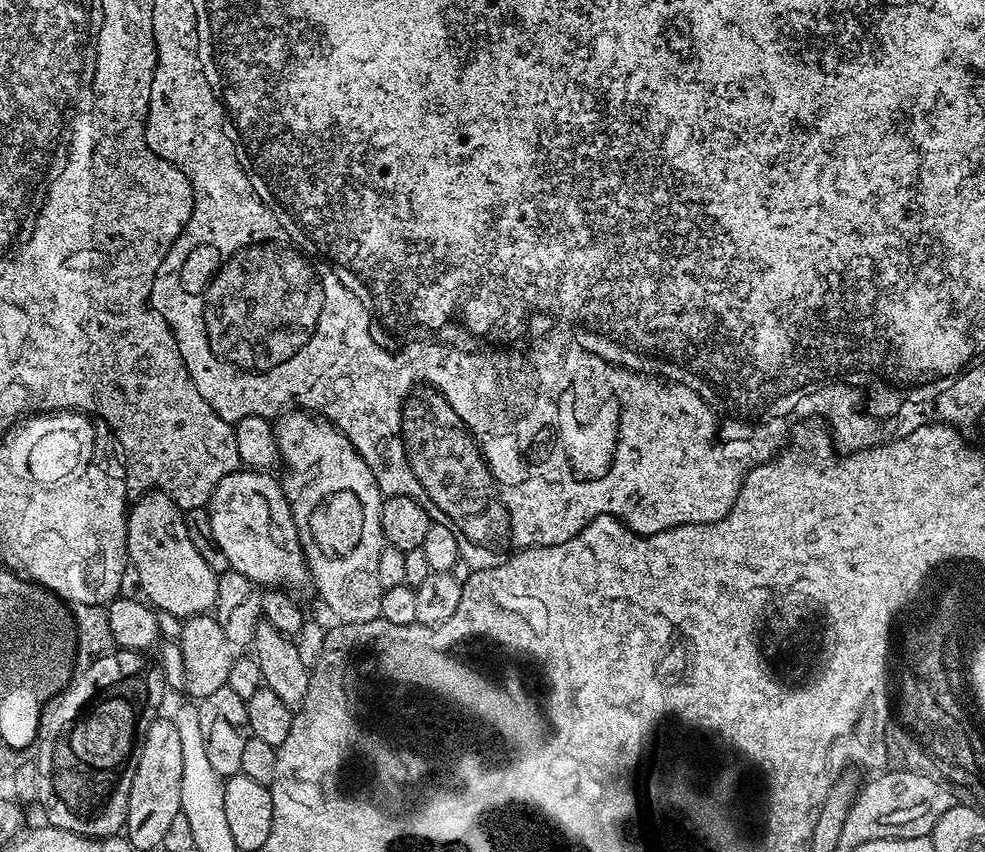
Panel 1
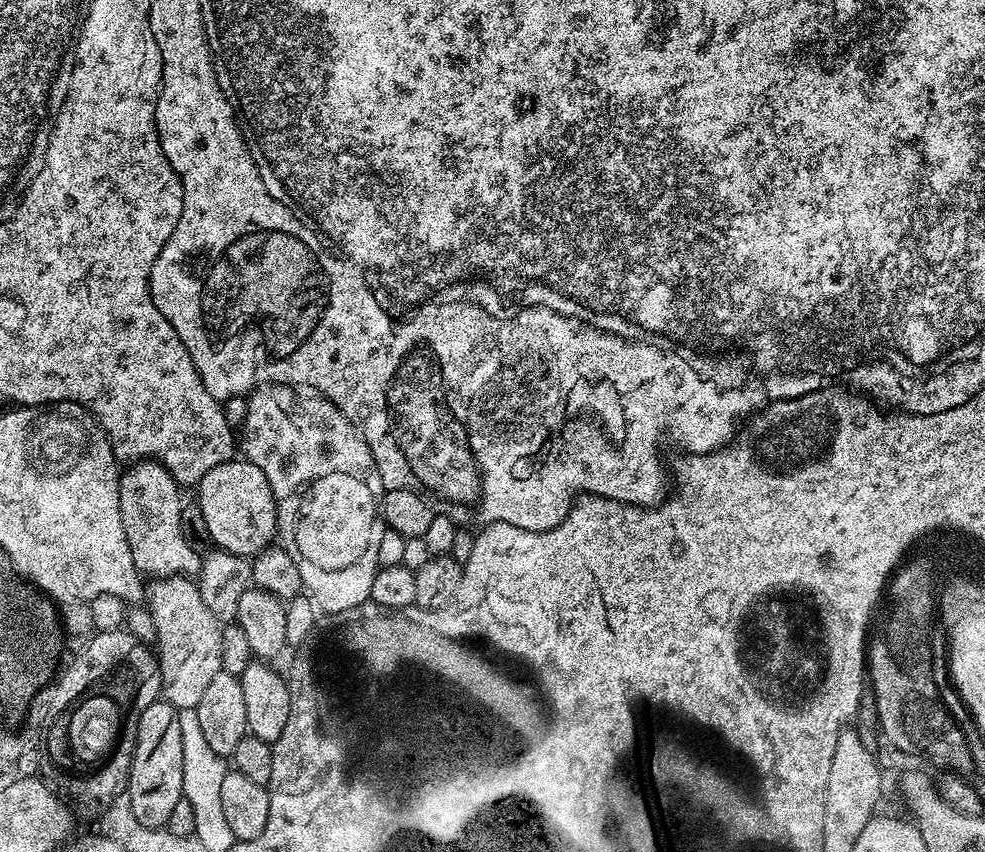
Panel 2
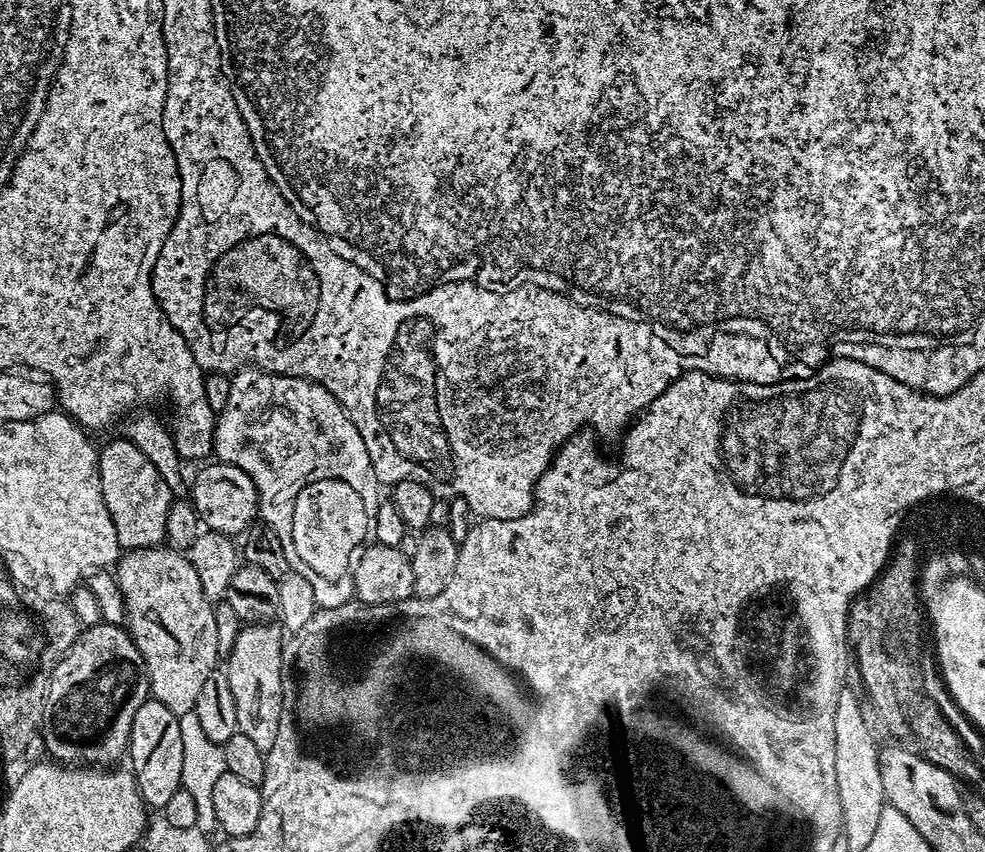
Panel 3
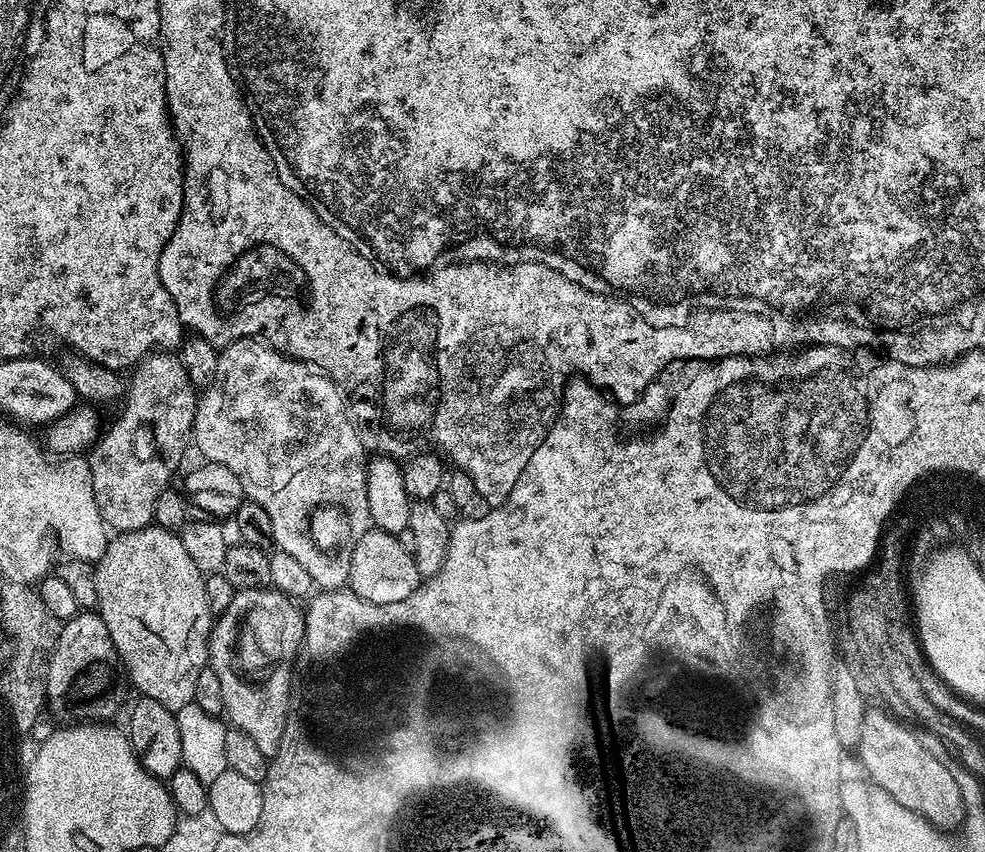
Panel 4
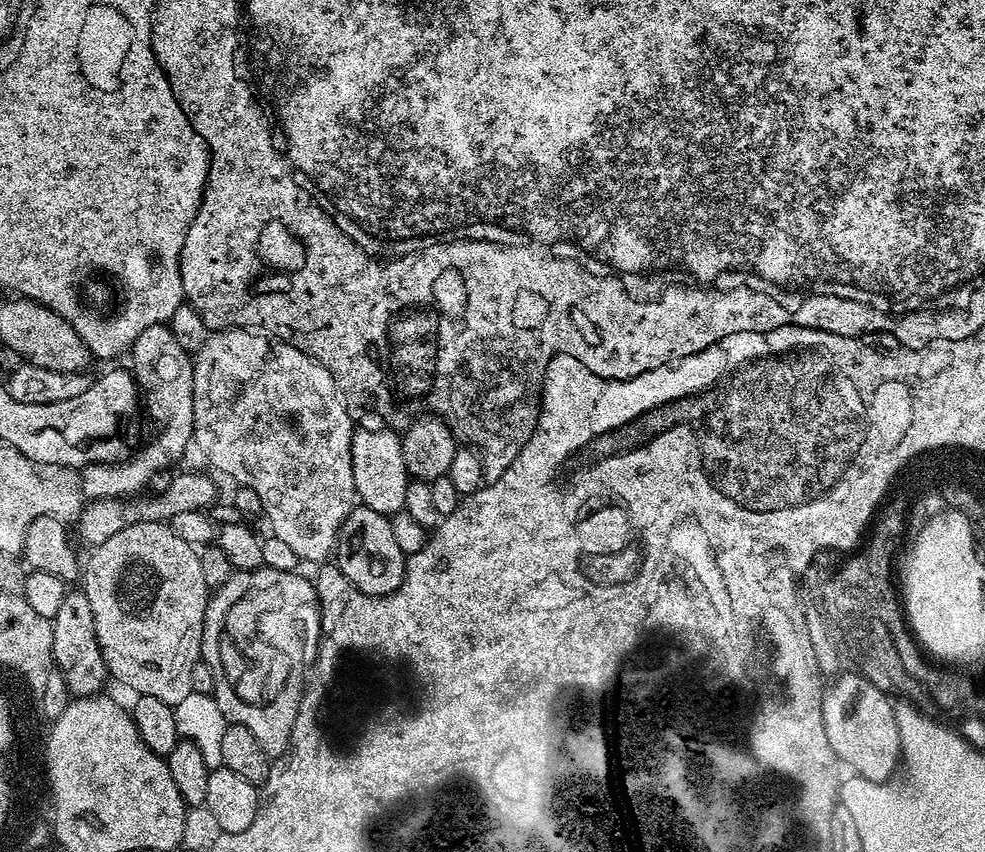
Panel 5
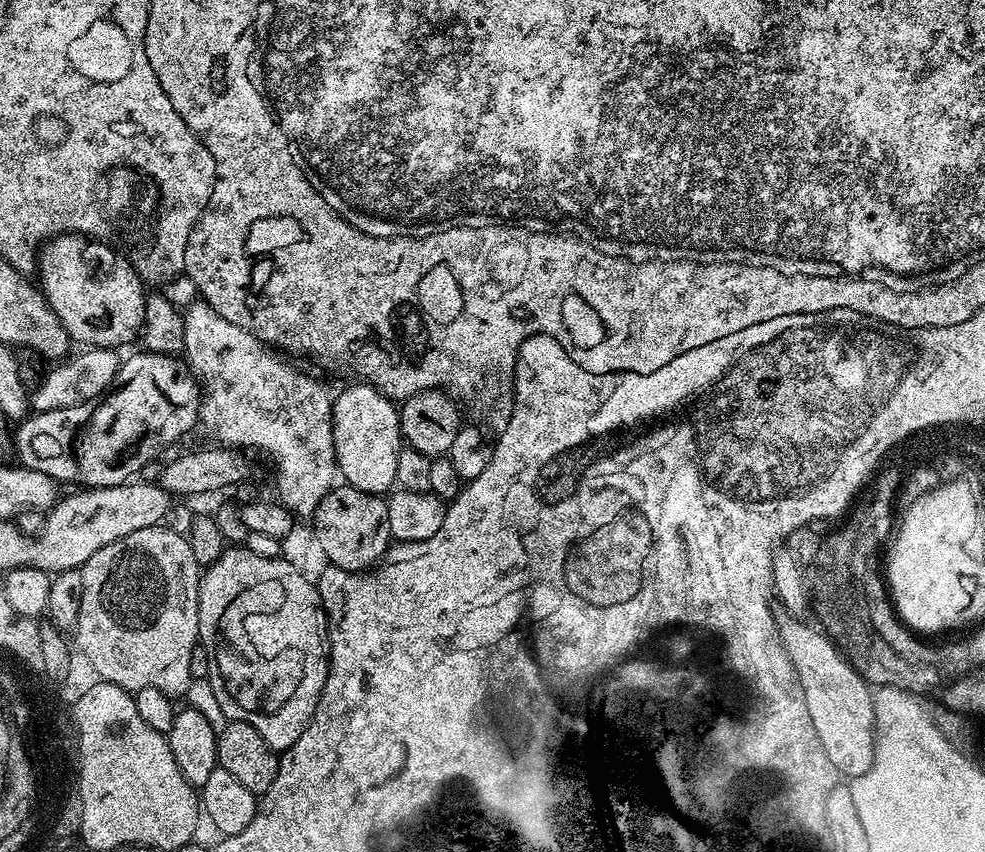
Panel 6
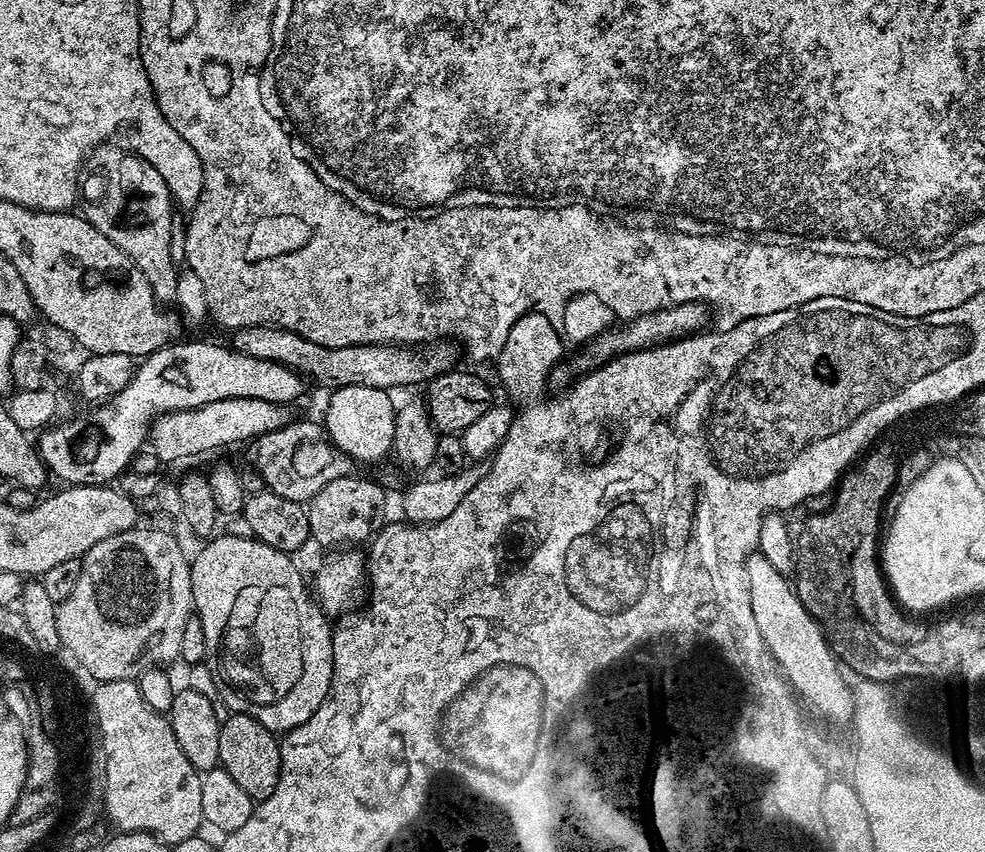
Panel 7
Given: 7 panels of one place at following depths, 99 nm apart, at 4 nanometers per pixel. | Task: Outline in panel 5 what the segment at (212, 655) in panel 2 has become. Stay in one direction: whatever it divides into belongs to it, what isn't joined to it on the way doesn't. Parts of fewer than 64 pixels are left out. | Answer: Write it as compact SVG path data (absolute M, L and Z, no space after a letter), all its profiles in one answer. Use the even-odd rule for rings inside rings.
M159 520L128 524L122 530L118 530L118 534L114 534L114 538L106 538L106 542L95 545L91 552L92 557L89 558L88 564L86 560L82 568L82 590L86 594L86 598L90 598L90 611L94 614L94 634L98 634L98 646L102 650L102 658L108 667L109 677L113 681L116 679L118 683L125 684L128 688L133 688L133 693L159 698L161 702L173 706L182 702L182 698L186 698L186 694L192 692L190 672L196 660L201 659L202 656L200 643L204 629L204 615L210 595L210 589L202 580L200 552L192 545L182 542L182 538L178 538L178 534L174 534L171 523Z

